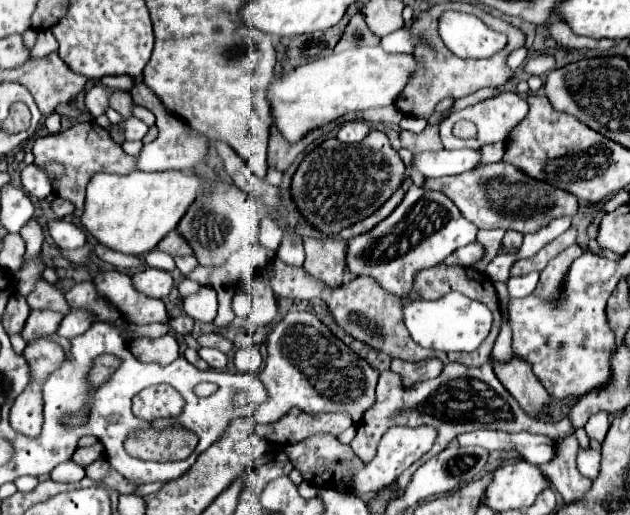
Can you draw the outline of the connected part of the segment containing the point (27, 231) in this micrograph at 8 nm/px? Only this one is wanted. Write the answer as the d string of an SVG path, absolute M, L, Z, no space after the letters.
M32 218L22 230L20 230L22 238L26 240L26 254L24 254L24 262L36 260L36 256L40 254L40 246L44 242L44 234L42 228L38 226L38 222Z

